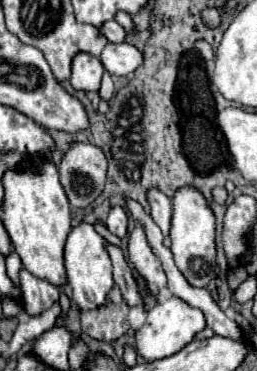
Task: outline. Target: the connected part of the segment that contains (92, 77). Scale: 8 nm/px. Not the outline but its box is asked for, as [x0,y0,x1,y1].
[71,55,103,91]

